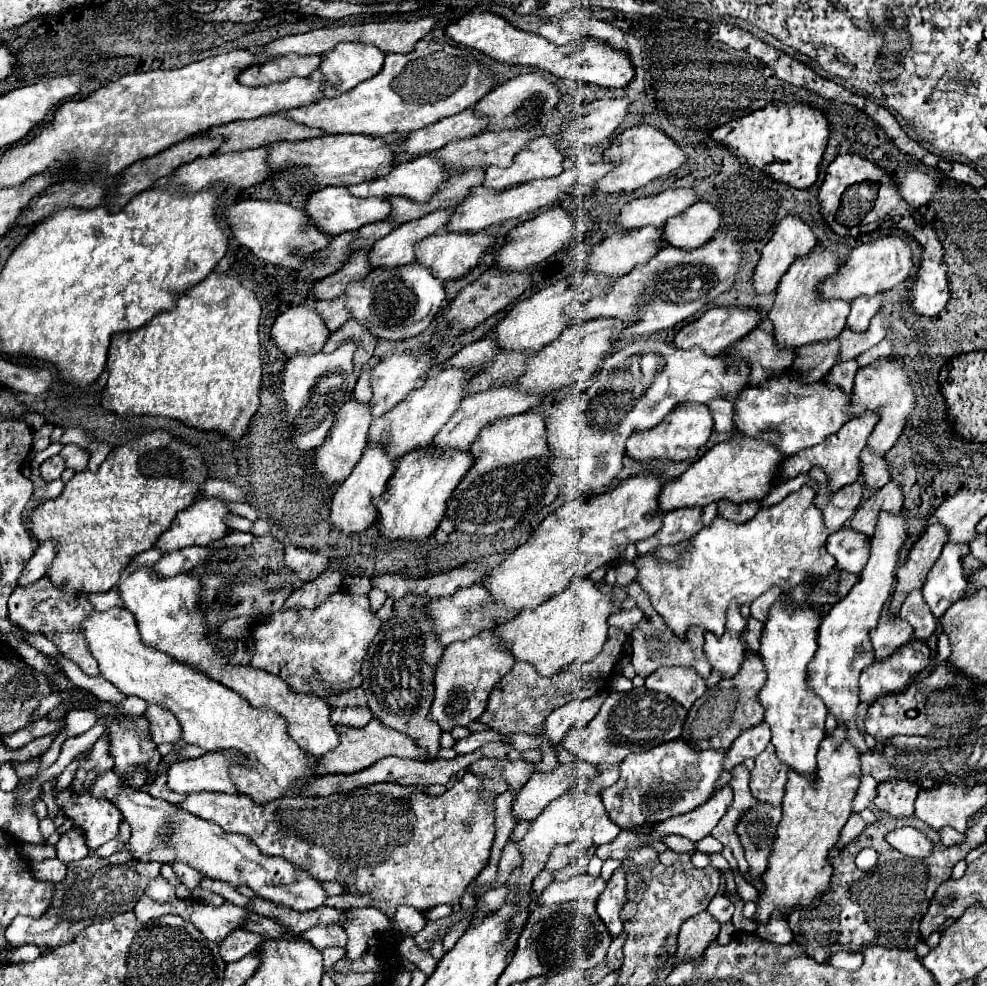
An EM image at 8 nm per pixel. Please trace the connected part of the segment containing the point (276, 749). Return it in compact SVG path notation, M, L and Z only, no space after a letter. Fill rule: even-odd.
M110 608L108 612L94 612L82 624L82 630L92 656L98 660L100 676L112 682L126 696L138 696L148 704L158 704L170 710L182 726L182 738L186 744L198 748L212 746L212 750L238 750L244 758L258 760L256 770L240 764L230 768L238 792L250 796L254 802L266 804L286 794L306 776L306 752L288 736L284 718L270 708L250 706L250 702L232 688L176 662L152 646L146 646L138 634L136 620L128 610Z

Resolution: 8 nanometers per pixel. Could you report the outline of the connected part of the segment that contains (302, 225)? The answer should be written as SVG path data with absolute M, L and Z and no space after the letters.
M268 200L236 202L224 212L224 218L230 224L234 238L242 246L252 250L260 260L288 270L298 270L304 264L304 260L312 258L316 250L322 250L330 242L326 234L318 232L312 226L312 222L302 210L282 202L268 202Z

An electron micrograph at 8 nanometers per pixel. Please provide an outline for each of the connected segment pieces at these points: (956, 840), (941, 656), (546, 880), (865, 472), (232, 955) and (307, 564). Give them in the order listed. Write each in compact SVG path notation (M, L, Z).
M952 828L938 830L938 834L940 834L940 842L942 842L944 846L954 846L954 844L960 844L960 842L964 840L964 834L960 834L960 832L952 830Z
M943 632L939 635L937 641L937 655L935 657L935 664L939 665L947 661L950 656L951 648L948 637Z
M542 870L536 878L534 878L534 884L532 884L532 890L536 894L540 894L544 890L544 886L548 886L552 882L552 872L550 870Z
M868 448L860 452L860 474L864 476L864 488L878 490L890 482L888 464L884 464L882 456L876 456Z
M232 930L232 934L228 934L226 940L220 942L220 956L226 964L230 964L246 954L252 954L262 942L264 936L260 934L252 934L246 930Z
M286 546L284 562L302 582L312 582L324 572L328 556L322 550L314 552L314 550L302 550L302 548L294 548L294 546Z

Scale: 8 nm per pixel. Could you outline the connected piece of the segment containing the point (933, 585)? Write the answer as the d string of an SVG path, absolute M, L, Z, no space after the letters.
M946 544L936 566L930 570L926 584L922 586L924 602L930 606L932 614L940 618L956 600L964 598L968 582L962 570L962 556L968 554L968 544Z

